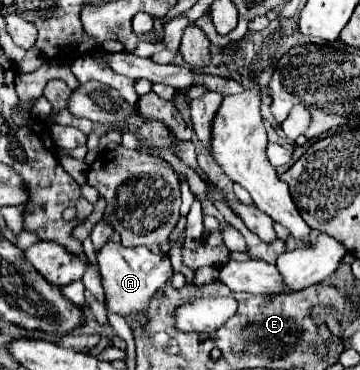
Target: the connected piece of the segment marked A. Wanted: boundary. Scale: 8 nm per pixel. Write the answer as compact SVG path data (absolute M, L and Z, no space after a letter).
M105 242L97 252L97 262L101 268L101 284L105 290L105 304L111 312L133 318L141 328L147 324L147 308L153 294L173 276L173 268L167 256L155 256L147 248L125 248L119 242Z

